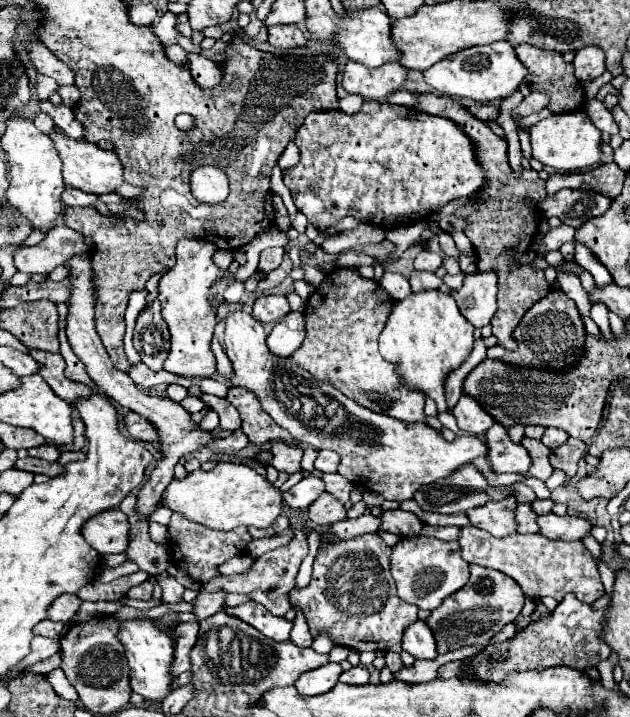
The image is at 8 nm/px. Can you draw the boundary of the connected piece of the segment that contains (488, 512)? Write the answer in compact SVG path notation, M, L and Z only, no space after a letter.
M506 497L498 503L488 503L466 513L470 523L478 529L488 531L494 537L508 537L516 533L516 499Z

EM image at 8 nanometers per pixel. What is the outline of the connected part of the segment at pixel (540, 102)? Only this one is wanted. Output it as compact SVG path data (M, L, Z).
M530 93L528 97L524 97L524 101L518 105L518 109L514 109L514 111L512 111L512 117L516 117L516 115L526 117L526 115L538 113L538 111L546 109L546 107L548 107L548 103L550 103L548 93Z

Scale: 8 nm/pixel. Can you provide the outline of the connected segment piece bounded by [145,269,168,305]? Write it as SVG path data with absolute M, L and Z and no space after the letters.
M164 269L161 272L155 274L154 276L152 276L145 285L145 289L146 291L148 291L148 297L147 297L147 302L146 305L149 305L151 301L153 301L155 298L158 297L158 284L159 284L159 280L161 279L161 277L167 273L168 270Z

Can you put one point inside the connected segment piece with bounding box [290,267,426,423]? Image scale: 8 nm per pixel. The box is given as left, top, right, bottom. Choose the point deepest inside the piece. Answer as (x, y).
(344, 315)

